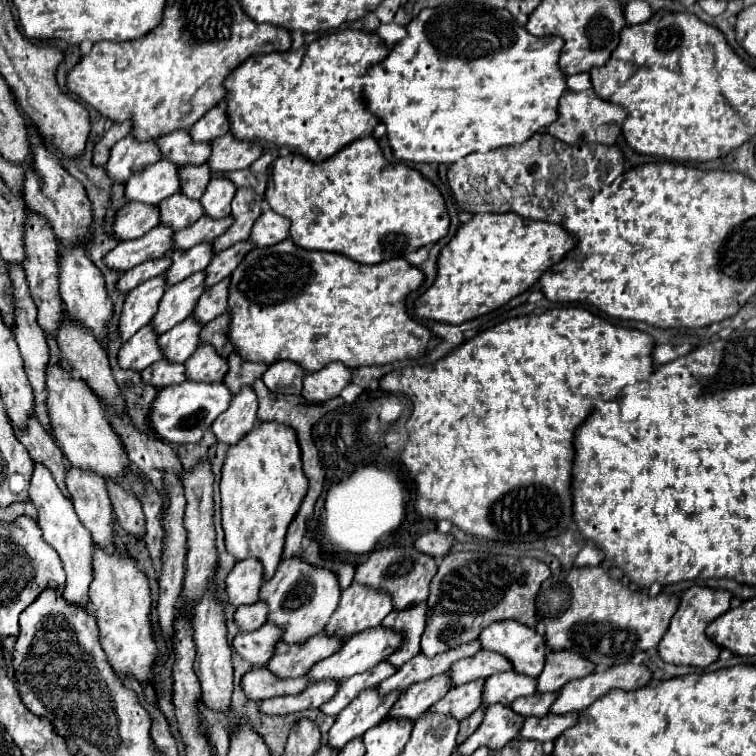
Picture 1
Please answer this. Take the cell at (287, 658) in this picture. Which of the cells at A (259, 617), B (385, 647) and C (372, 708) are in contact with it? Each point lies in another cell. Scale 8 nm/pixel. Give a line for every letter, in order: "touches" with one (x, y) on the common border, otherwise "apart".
A: apart
B: touches (325, 658)
C: apart

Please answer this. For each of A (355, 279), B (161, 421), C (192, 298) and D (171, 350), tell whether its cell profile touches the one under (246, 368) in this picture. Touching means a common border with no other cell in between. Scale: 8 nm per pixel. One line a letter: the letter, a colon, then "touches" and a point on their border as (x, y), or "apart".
A: touches (250, 360)
B: touches (227, 388)
C: apart
D: apart

